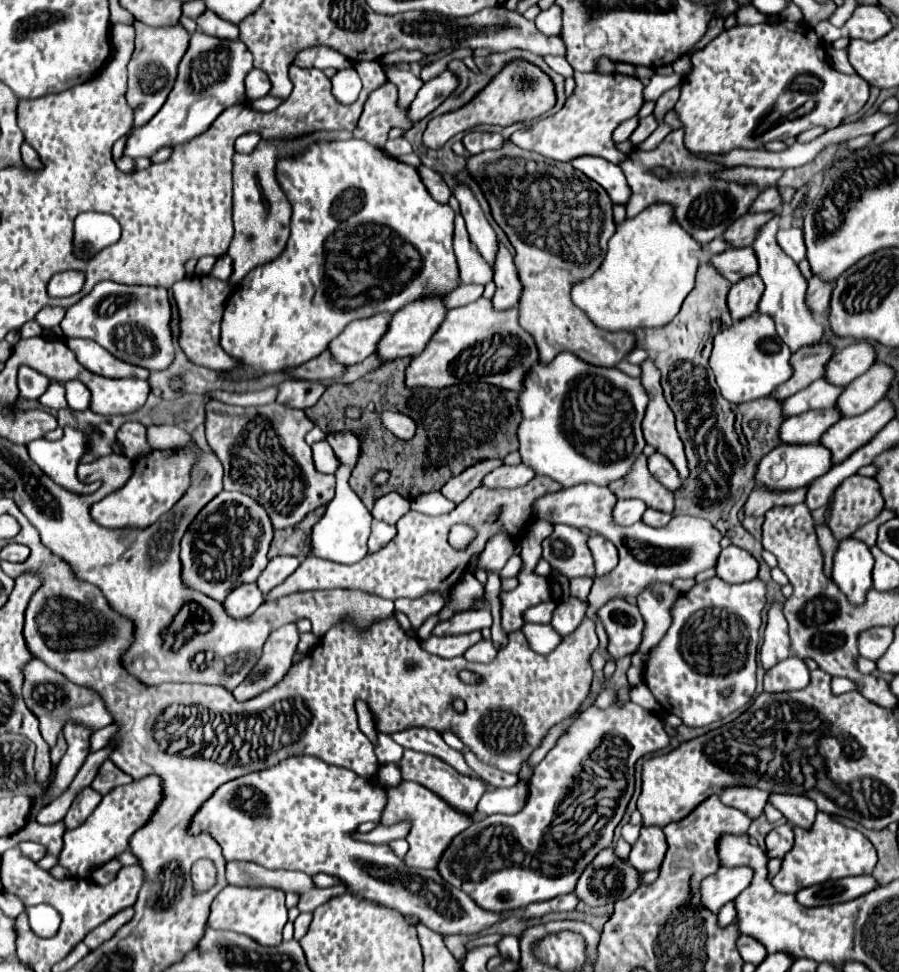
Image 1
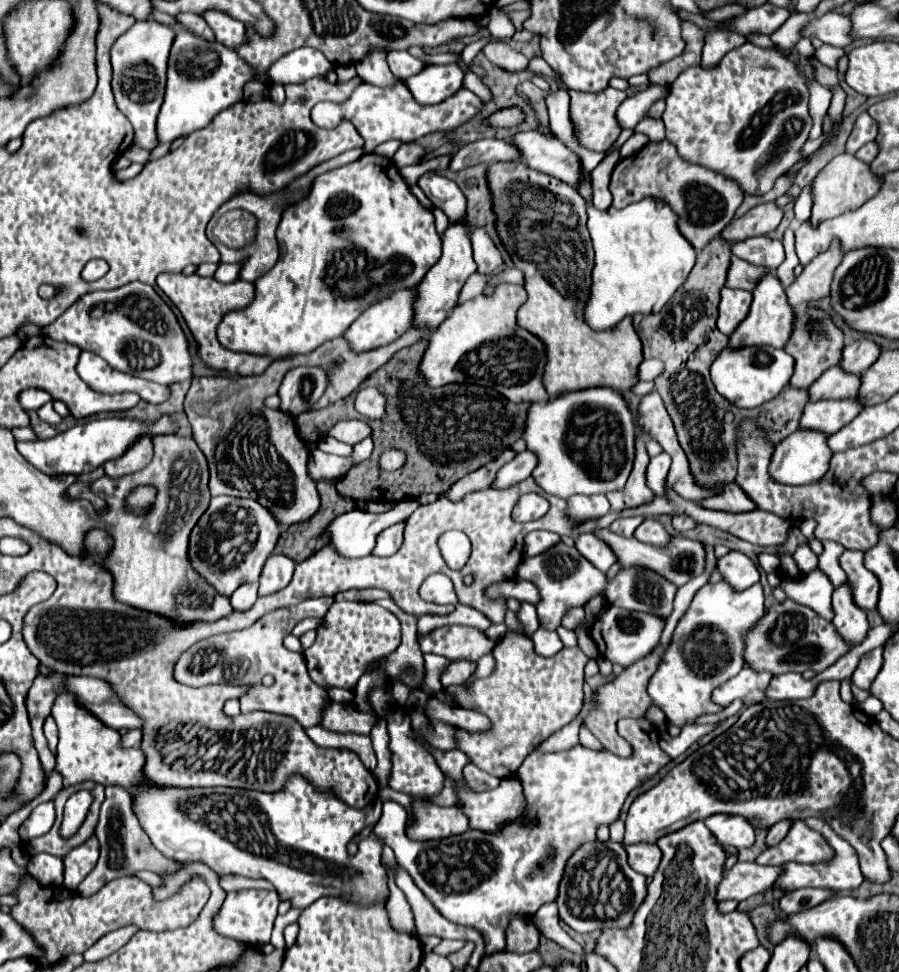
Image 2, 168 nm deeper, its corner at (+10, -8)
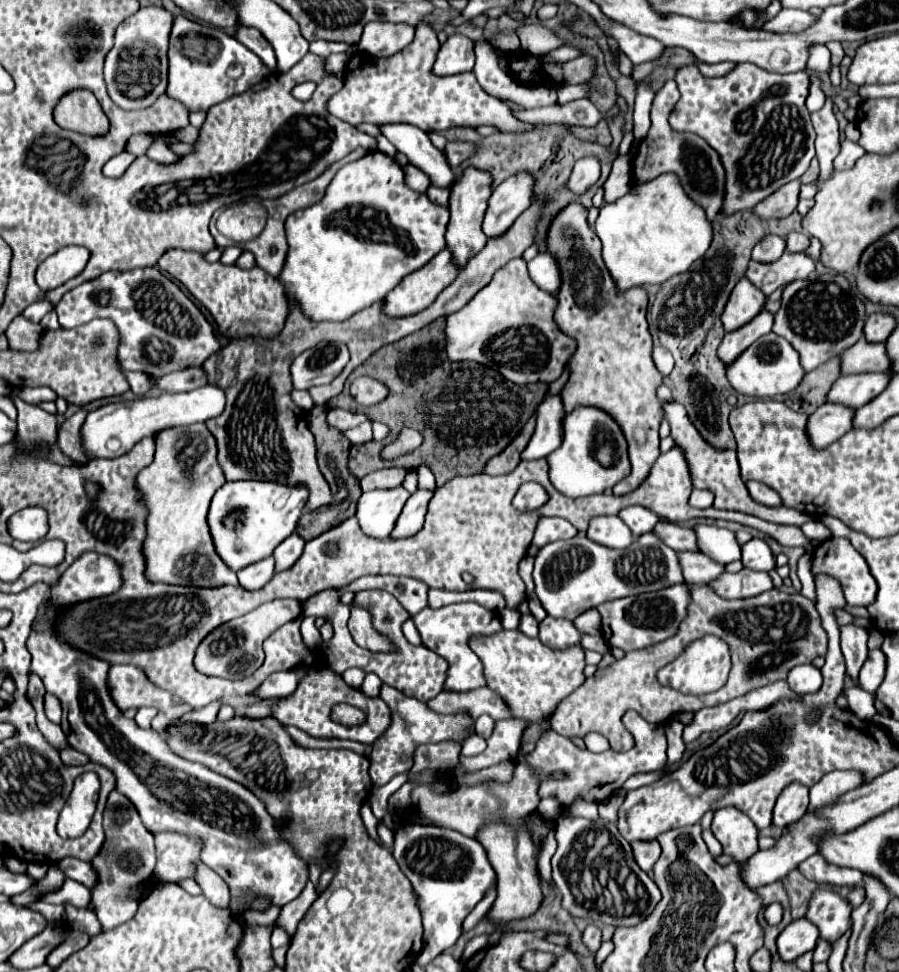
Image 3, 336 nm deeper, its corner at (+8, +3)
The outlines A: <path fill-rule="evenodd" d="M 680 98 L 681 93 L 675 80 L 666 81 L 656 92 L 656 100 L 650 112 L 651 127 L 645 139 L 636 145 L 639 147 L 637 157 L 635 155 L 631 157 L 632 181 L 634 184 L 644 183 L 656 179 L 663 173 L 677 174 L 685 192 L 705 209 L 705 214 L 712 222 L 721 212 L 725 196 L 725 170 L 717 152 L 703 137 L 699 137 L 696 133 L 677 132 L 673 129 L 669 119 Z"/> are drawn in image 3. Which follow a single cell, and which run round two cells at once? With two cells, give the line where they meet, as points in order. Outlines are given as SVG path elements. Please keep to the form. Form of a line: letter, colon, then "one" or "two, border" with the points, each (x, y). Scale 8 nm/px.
A: one

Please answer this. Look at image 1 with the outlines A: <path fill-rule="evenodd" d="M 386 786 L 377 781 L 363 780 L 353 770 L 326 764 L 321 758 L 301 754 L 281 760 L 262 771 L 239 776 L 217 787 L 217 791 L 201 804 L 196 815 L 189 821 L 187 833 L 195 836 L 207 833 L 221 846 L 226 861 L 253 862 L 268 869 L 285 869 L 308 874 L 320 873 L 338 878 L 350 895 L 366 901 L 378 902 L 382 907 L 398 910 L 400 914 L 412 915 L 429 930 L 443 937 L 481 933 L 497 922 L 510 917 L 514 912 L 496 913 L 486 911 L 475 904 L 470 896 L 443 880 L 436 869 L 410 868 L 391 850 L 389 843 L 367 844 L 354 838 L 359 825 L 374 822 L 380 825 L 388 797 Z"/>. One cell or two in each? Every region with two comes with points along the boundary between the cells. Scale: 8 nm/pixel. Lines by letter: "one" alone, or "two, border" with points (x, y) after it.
A: one

